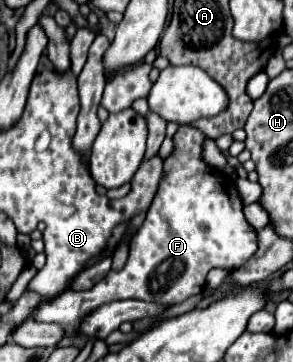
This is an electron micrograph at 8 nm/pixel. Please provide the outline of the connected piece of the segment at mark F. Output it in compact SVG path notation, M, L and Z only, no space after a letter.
M178 127L174 149L164 161L164 173L146 219L130 241L128 261L122 271L110 271L88 291L64 291L52 301L44 301L32 313L38 323L60 323L68 335L80 333L84 315L92 309L120 301L142 299L156 303L182 303L204 289L206 273L214 267L242 267L258 247L258 231L244 217L244 203L234 179L208 165L202 157L208 137L196 127Z

